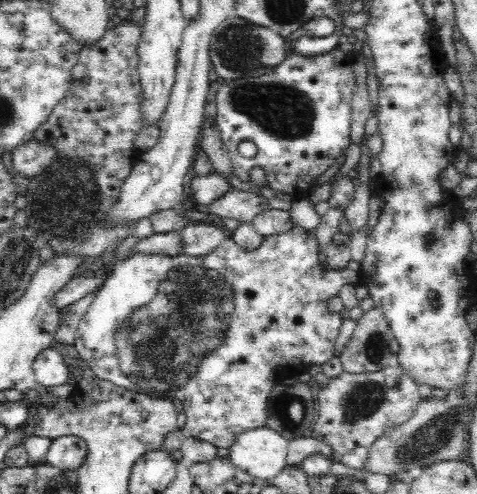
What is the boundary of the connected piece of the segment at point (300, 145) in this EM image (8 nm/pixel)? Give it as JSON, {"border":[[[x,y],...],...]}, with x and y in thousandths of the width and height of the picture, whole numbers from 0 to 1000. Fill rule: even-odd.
{"border":[[[658,34],[639,45],[625,61],[597,77],[600,117],[566,146],[547,152],[480,162],[465,170],[451,192],[455,237],[453,255],[461,281],[470,285],[484,324],[484,344],[493,356],[516,368],[520,346],[530,336],[553,340],[564,362],[564,381],[631,401],[650,389],[656,366],[671,356],[713,310],[723,308],[734,287],[736,190],[744,172],[744,154],[736,140],[736,113],[713,97],[662,113],[621,109],[616,85],[635,73],[679,77],[700,65],[700,43],[688,34]],[[524,283],[539,300],[539,314],[522,322],[499,306],[499,291]]]}

